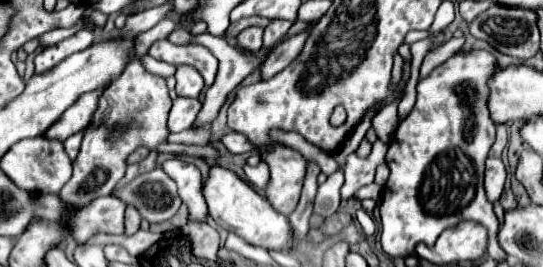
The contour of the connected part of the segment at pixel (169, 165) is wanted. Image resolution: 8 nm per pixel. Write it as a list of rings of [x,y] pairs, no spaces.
[[[171,157],[163,161],[161,169],[177,183],[179,197],[189,209],[189,221],[207,223],[207,207],[199,207],[199,195],[203,185],[203,175],[199,173],[199,169],[181,157]]]

